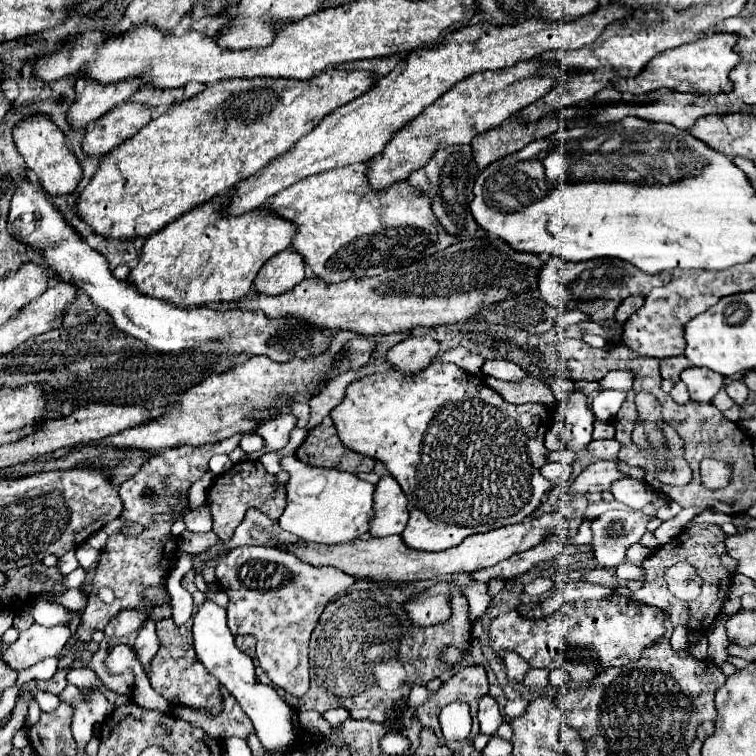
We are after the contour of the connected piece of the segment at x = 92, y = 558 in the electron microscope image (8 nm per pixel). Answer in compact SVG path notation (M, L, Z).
M84 542L82 546L76 548L76 558L82 568L88 568L90 564L94 564L98 560L98 556L100 556L100 552L96 548L92 548L88 542Z

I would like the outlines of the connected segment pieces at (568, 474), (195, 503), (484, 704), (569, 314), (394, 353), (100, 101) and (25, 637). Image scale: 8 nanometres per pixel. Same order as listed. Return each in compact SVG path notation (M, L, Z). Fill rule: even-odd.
M548 462L548 464L544 464L544 466L540 468L540 472L542 472L542 476L544 476L546 480L550 480L552 484L560 484L560 482L562 482L562 486L568 484L568 480L572 478L572 466L562 466L562 464L558 464L558 462Z
M206 472L198 481L196 481L188 492L189 508L191 510L200 506L206 500L206 494L214 482L215 476L212 472Z
M492 696L480 698L480 704L478 704L478 722L480 722L480 732L490 734L490 736L502 724L502 714L500 714L498 704L496 704L496 700Z
M568 310L557 317L555 325L568 328L572 325L584 322L584 320L588 320L588 316L586 316L584 312L578 312L578 310Z
M408 336L404 342L392 346L386 362L400 374L416 374L426 370L440 352L440 344L428 336Z
M76 78L76 102L70 108L68 120L74 128L86 128L92 120L98 120L108 110L112 110L122 100L128 100L142 84L142 78L138 82L114 82L114 86L102 86L100 82L90 82L90 78Z
M32 624L28 630L20 632L14 644L8 646L8 650L4 652L4 660L14 670L30 668L48 656L58 656L70 636L72 632L64 624L52 628Z

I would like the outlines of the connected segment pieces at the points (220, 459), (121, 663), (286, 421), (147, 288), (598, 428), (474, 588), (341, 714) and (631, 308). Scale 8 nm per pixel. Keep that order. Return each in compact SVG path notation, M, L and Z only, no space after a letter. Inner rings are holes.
M214 456L214 458L210 458L210 470L216 476L226 472L226 470L230 470L230 468L232 468L232 460L228 456Z
M118 644L118 646L112 646L108 648L108 670L114 672L114 674L120 674L124 670L136 670L136 668L142 668L138 658L136 658L136 650L126 646L126 644Z
M282 412L276 418L264 422L258 428L258 436L264 438L264 448L248 454L246 458L248 460L258 460L266 452L276 452L276 450L284 448L288 444L288 438L290 438L290 432L292 432L294 426L296 426L296 418L290 412Z
M214 198L202 206L196 206L194 210L186 212L178 220L170 222L164 226L160 232L150 236L142 248L138 266L130 270L130 282L134 282L136 290L140 294L152 296L166 300L176 306L188 306L188 308L198 308L198 306L214 306L214 304L230 304L242 300L250 288L252 282L262 268L266 260L270 260L274 254L286 250L292 244L294 238L294 226L292 222L286 222L282 218L274 218L270 212L254 210L242 216L224 216L220 214L222 206L226 200Z
M600 421L594 422L594 429L592 433L592 439L602 440L602 439L611 439L615 435L615 429L612 423L607 422L603 423Z
M474 582L474 584L468 584L462 592L470 604L470 620L476 622L488 610L488 604L492 602L492 598L488 594L488 584L486 582Z
M330 708L330 710L326 710L322 714L322 718L326 722L330 722L332 726L338 726L338 724L342 724L342 722L346 722L350 718L350 712L346 708Z
M642 294L628 296L628 298L620 304L620 308L616 310L616 320L618 320L618 322L626 322L636 310L642 308L642 304L644 304L644 296L642 296Z

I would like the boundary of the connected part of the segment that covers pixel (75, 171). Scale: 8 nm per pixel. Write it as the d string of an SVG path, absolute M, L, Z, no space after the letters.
M38 114L38 116L22 120L14 128L14 142L18 146L18 152L24 156L26 166L36 174L46 194L66 196L76 190L78 182L82 180L82 168L78 164L78 158L66 148L64 134L60 132L58 126L54 126L54 122L48 116Z

